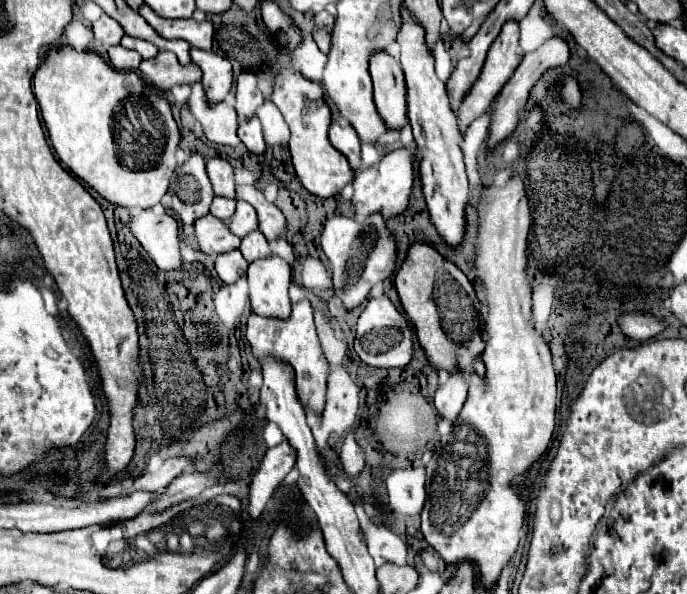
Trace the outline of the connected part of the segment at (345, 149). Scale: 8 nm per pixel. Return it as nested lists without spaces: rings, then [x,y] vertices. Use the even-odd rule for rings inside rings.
[[[333,121],[329,127],[329,141],[347,157],[351,169],[357,171],[361,165],[361,141],[353,127],[345,121]]]

